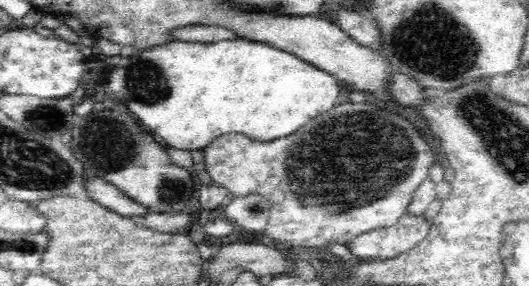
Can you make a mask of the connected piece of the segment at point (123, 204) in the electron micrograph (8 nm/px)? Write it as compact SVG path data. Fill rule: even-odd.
M87 178L87 180L89 181L89 187L84 196L100 203L103 207L131 219L143 218L148 215L149 211L146 205L137 203L112 184L99 178Z

